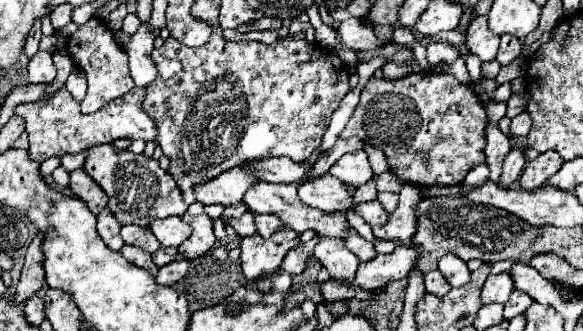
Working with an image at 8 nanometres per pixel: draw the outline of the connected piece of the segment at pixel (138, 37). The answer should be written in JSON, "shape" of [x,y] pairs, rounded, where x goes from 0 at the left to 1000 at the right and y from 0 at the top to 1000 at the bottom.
{"shape":[[[242,73],[232,103],[221,109],[221,127],[214,133],[214,157],[221,169],[221,211],[232,260],[249,266],[256,248],[266,242],[269,211],[259,181],[262,157],[262,121],[266,103],[252,73]]]}

